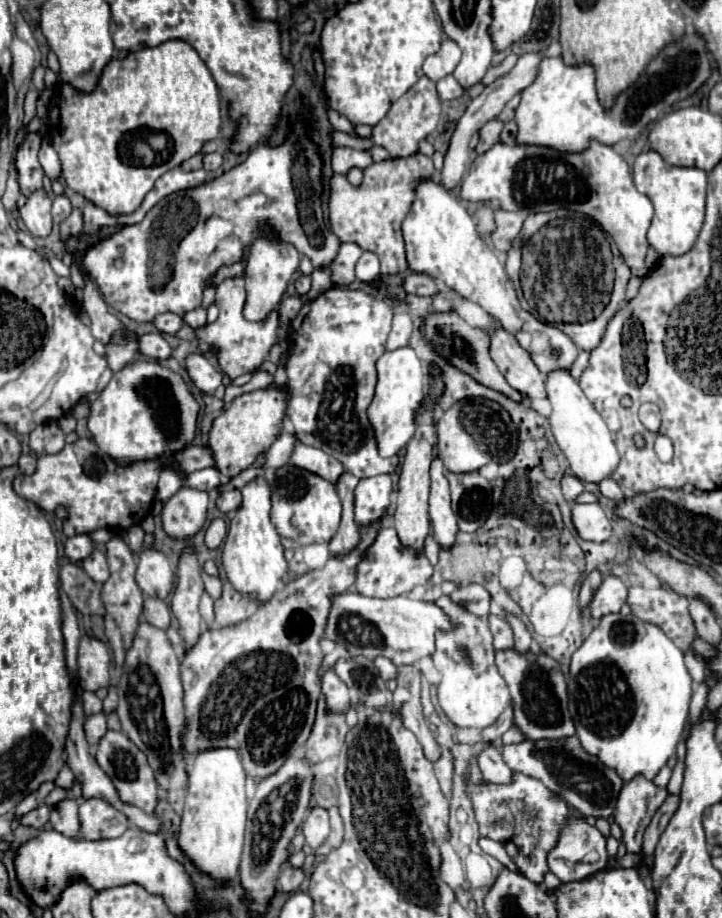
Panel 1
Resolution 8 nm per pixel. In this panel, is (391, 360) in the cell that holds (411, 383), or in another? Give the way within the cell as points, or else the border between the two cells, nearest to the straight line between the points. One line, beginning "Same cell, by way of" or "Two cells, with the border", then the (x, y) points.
Same cell, by way of (402, 372)

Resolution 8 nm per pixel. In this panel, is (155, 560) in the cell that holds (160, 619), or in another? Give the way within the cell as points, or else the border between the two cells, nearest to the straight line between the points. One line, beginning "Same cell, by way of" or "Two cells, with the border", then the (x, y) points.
Two cells, with the border (144, 596), (158, 597), (159, 599), (167, 600)

